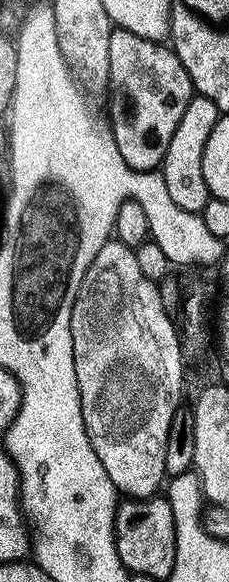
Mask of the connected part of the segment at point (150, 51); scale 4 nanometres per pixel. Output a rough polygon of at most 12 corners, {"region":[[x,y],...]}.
{"region":[[110,30],[108,128],[162,164],[192,79],[169,44]]}

